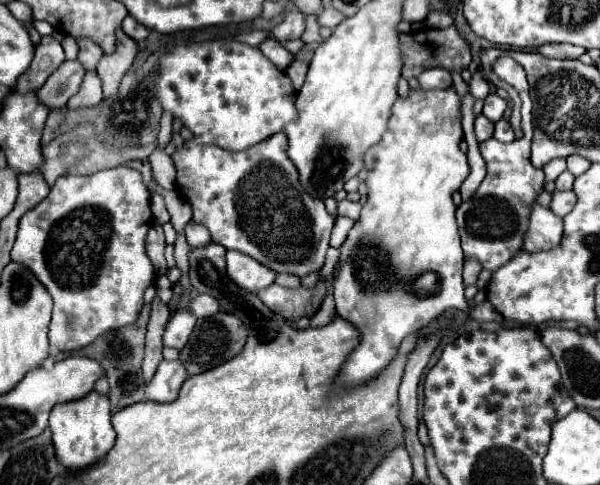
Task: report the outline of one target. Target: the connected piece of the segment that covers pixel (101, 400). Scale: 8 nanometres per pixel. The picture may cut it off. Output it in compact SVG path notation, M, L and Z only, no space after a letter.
M91 391L77 401L55 405L49 417L49 427L53 431L57 459L67 469L83 469L95 463L113 447L115 441L115 431L111 427L111 401L107 395L101 395L97 391Z

